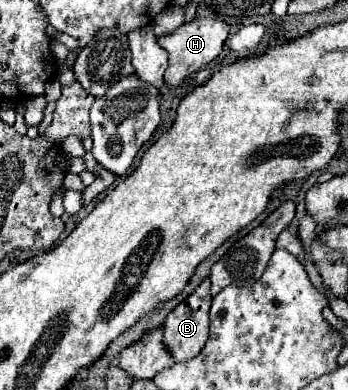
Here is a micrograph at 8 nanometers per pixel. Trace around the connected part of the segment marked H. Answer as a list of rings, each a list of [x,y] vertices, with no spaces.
[[[194,18],[192,22],[178,28],[174,34],[158,38],[162,48],[170,56],[170,64],[168,64],[168,70],[164,74],[166,82],[176,88],[184,78],[188,78],[190,74],[194,74],[196,70],[200,70],[208,62],[212,62],[222,52],[222,44],[226,42],[228,32],[230,32],[230,26],[220,18]]]

